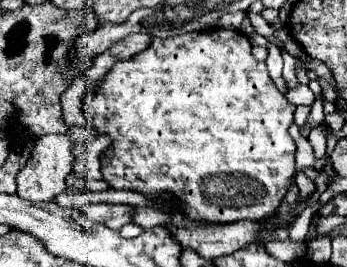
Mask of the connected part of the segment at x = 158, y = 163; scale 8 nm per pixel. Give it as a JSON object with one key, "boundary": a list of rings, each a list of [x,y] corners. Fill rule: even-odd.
{"boundary":[[[210,29],[202,33],[184,33],[168,39],[158,39],[154,37],[150,47],[144,49],[142,53],[134,55],[128,61],[120,61],[112,67],[112,71],[106,75],[106,79],[96,85],[94,91],[86,95],[86,119],[88,123],[98,129],[100,133],[108,133],[112,137],[112,147],[102,155],[102,177],[112,189],[126,189],[126,191],[136,191],[152,201],[158,201],[158,209],[164,213],[182,213],[188,215],[188,219],[196,219],[196,223],[234,223],[240,219],[256,221],[268,219],[272,211],[276,211],[278,203],[286,195],[288,187],[296,179],[296,145],[288,133],[288,127],[292,125],[294,117],[294,105],[288,103],[288,99],[276,89],[272,83],[266,67],[262,61],[256,61],[250,53],[252,45],[248,37],[242,31],[230,31],[230,29]],[[168,193],[172,195],[172,201],[162,199],[162,195]]]}

